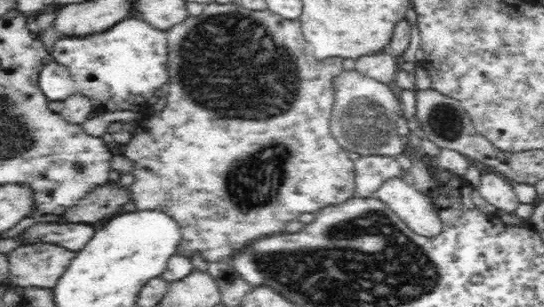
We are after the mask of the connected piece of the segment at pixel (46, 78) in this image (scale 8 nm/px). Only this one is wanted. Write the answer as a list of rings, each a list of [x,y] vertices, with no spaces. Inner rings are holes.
[[[53,60],[39,72],[38,85],[49,101],[65,101],[76,93],[75,81],[67,68]]]

